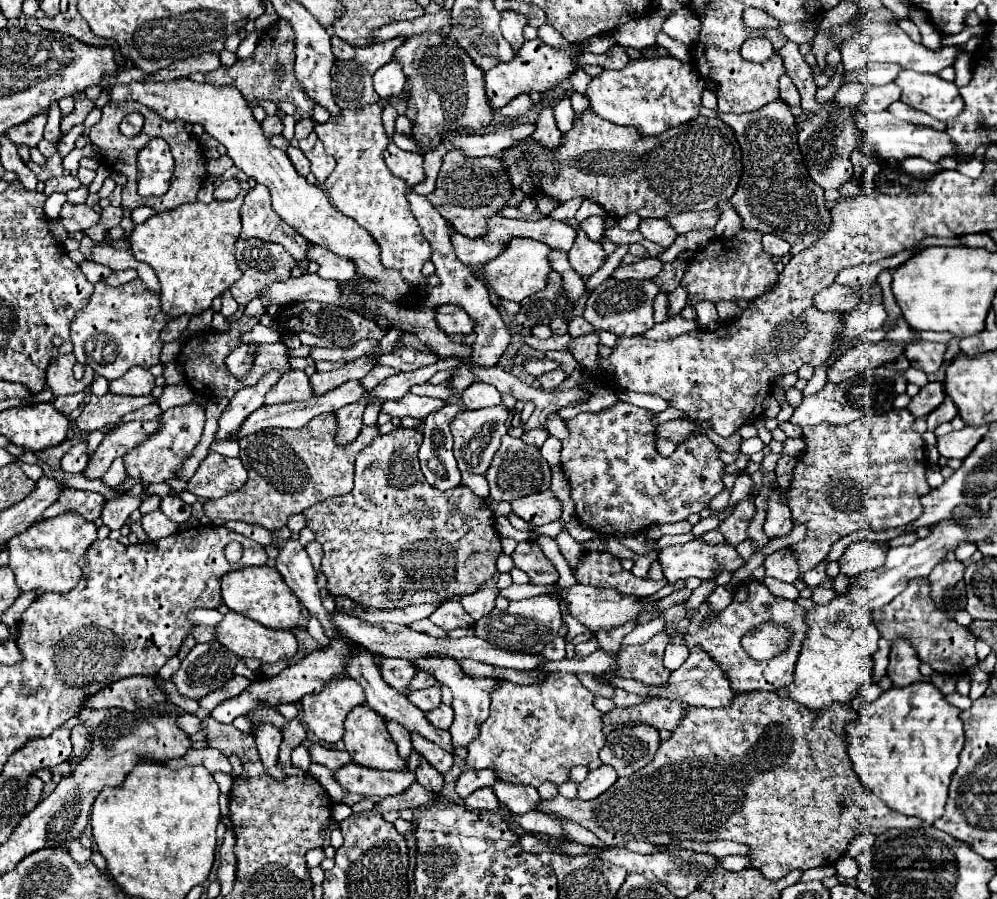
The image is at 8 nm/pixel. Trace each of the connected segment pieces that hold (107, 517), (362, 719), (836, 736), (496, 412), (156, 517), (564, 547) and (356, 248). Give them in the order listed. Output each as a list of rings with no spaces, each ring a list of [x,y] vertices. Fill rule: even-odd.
[[[130,495],[110,499],[102,509],[104,525],[108,525],[110,529],[120,529],[122,523],[130,517],[130,513],[140,507],[140,503],[142,503],[142,497],[130,497]]]
[[[368,705],[354,707],[344,723],[346,751],[354,763],[374,769],[404,769],[406,761],[398,757],[396,743],[384,727],[386,719],[380,719]]]
[[[760,691],[760,693],[740,693],[736,695],[734,703],[730,707],[722,707],[722,709],[708,709],[708,707],[690,707],[688,715],[684,719],[684,723],[680,723],[680,727],[672,733],[672,737],[668,741],[662,741],[654,761],[648,763],[646,767],[642,767],[640,771],[632,773],[630,777],[618,777],[616,787],[612,787],[612,791],[606,791],[604,795],[600,795],[600,799],[592,799],[592,803],[584,803],[580,799],[566,799],[562,795],[556,795],[550,801],[540,801],[540,811],[548,813],[548,815],[560,815],[566,819],[576,821],[578,825],[590,829],[604,845],[610,847],[622,847],[624,843],[632,841],[632,839],[642,839],[648,843],[682,843],[682,841],[716,841],[716,839],[730,839],[730,841],[738,841],[750,847],[750,855],[752,855],[752,867],[760,869],[764,877],[768,879],[780,879],[784,873],[792,871],[792,869],[812,869],[812,867],[820,867],[820,865],[834,865],[834,861],[838,861],[844,853],[846,847],[850,845],[850,841],[862,833],[874,833],[874,835],[882,835],[886,829],[912,829],[912,827],[920,827],[922,819],[916,817],[906,817],[900,815],[898,811],[890,811],[890,807],[882,801],[876,799],[876,795],[864,791],[864,787],[860,785],[860,781],[856,779],[856,771],[852,771],[852,761],[848,759],[848,741],[844,739],[844,727],[848,725],[848,721],[856,719],[858,711],[854,711],[850,705],[830,705],[828,709],[822,711],[812,711],[806,709],[800,703],[794,703],[788,697],[778,697],[776,693],[768,693],[768,691]]]
[[[504,405],[486,407],[478,411],[460,411],[452,419],[450,429],[454,435],[454,457],[458,461],[460,471],[478,473],[478,475],[484,475],[488,471],[496,451],[500,449],[500,439],[506,435],[506,425],[504,425],[506,419],[508,419],[508,409]]]
[[[156,509],[152,513],[144,513],[140,523],[142,523],[142,529],[144,529],[144,533],[148,535],[150,541],[160,541],[160,539],[174,535],[178,531],[176,529],[178,525],[172,523],[170,519],[166,519],[166,515],[160,509]]]
[[[562,527],[560,533],[556,535],[556,543],[558,543],[562,555],[566,557],[566,561],[576,561],[576,557],[578,557],[580,551],[582,551],[582,543],[576,541],[576,539],[572,539],[572,535],[568,533],[566,527]]]
[[[172,79],[172,81],[146,81],[146,83],[128,83],[128,85],[112,85],[106,87],[110,101],[138,101],[148,109],[156,111],[162,119],[184,119],[186,123],[202,125],[218,143],[228,149],[230,159],[238,169],[246,175],[254,177],[258,183],[266,185],[272,195],[274,211],[300,235],[316,245],[328,247],[332,253],[340,257],[348,257],[356,263],[358,273],[366,279],[374,279],[374,283],[350,283],[360,293],[378,293],[392,303],[398,303],[402,297],[410,293],[408,283],[402,281],[400,273],[394,269],[384,269],[380,263],[380,249],[372,235],[362,229],[354,219],[338,213],[338,209],[330,203],[326,193],[318,185],[310,185],[306,177],[302,177],[294,167],[288,155],[282,149],[276,149],[270,139],[264,135],[262,125],[254,119],[252,107],[234,87],[216,87],[210,83],[196,83],[192,79]]]

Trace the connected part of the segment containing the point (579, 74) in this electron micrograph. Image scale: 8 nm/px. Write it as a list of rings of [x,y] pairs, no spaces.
[[[576,69],[572,75],[572,91],[576,93],[584,93],[588,89],[588,83],[592,81],[590,75],[586,75],[582,69]]]

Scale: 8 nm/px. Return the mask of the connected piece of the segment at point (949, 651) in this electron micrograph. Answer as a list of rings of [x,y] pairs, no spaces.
[[[912,581],[910,587],[904,589],[890,605],[886,605],[882,611],[876,611],[872,615],[882,637],[908,639],[916,647],[920,661],[930,663],[936,669],[936,673],[958,677],[966,675],[976,663],[976,647],[974,647],[976,637],[972,635],[972,631],[958,625],[954,619],[948,619],[940,609],[934,607],[930,599],[928,581]]]

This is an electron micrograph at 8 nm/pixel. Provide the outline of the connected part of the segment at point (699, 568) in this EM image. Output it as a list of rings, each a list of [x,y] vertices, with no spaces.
[[[692,539],[684,545],[672,545],[660,551],[660,565],[670,583],[678,579],[714,579],[722,571],[736,571],[744,561],[728,543],[710,545],[702,539]]]

